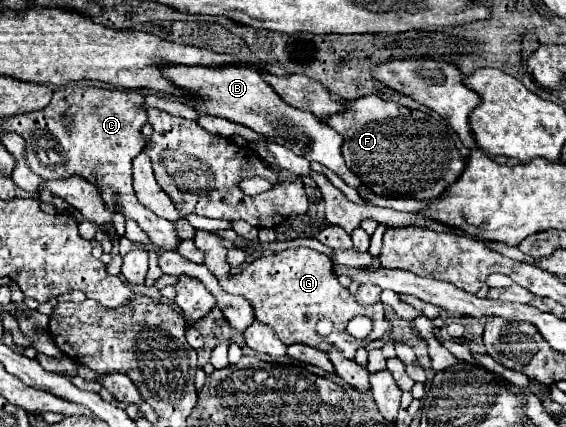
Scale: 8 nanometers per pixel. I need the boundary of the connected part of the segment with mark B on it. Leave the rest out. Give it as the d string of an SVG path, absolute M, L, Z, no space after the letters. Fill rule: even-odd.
M158 63L164 77L168 77L176 87L186 93L190 105L202 115L214 115L228 119L232 123L240 123L266 139L272 139L296 155L306 157L308 161L318 161L338 177L342 177L350 187L360 187L360 179L346 167L340 147L344 139L332 127L324 125L312 113L300 111L280 99L280 95L264 83L258 69L248 65L222 65L222 67L204 67L204 65L172 65Z

